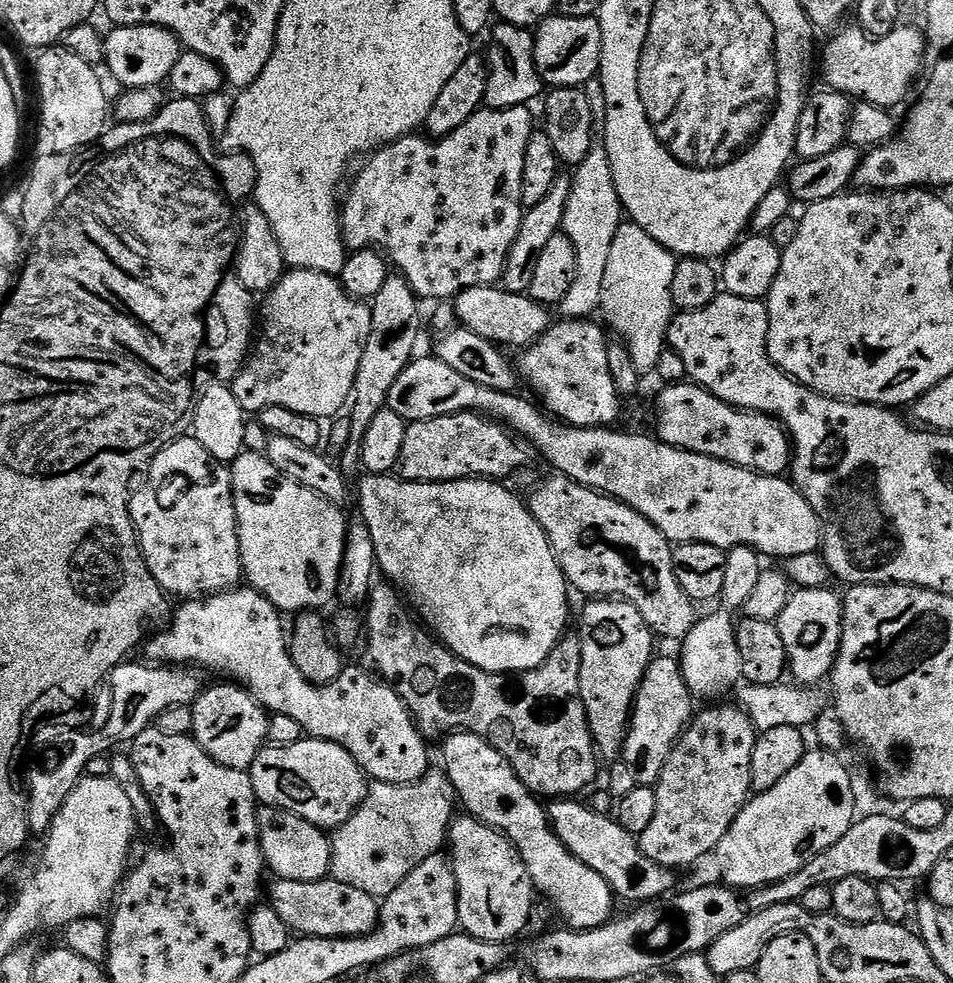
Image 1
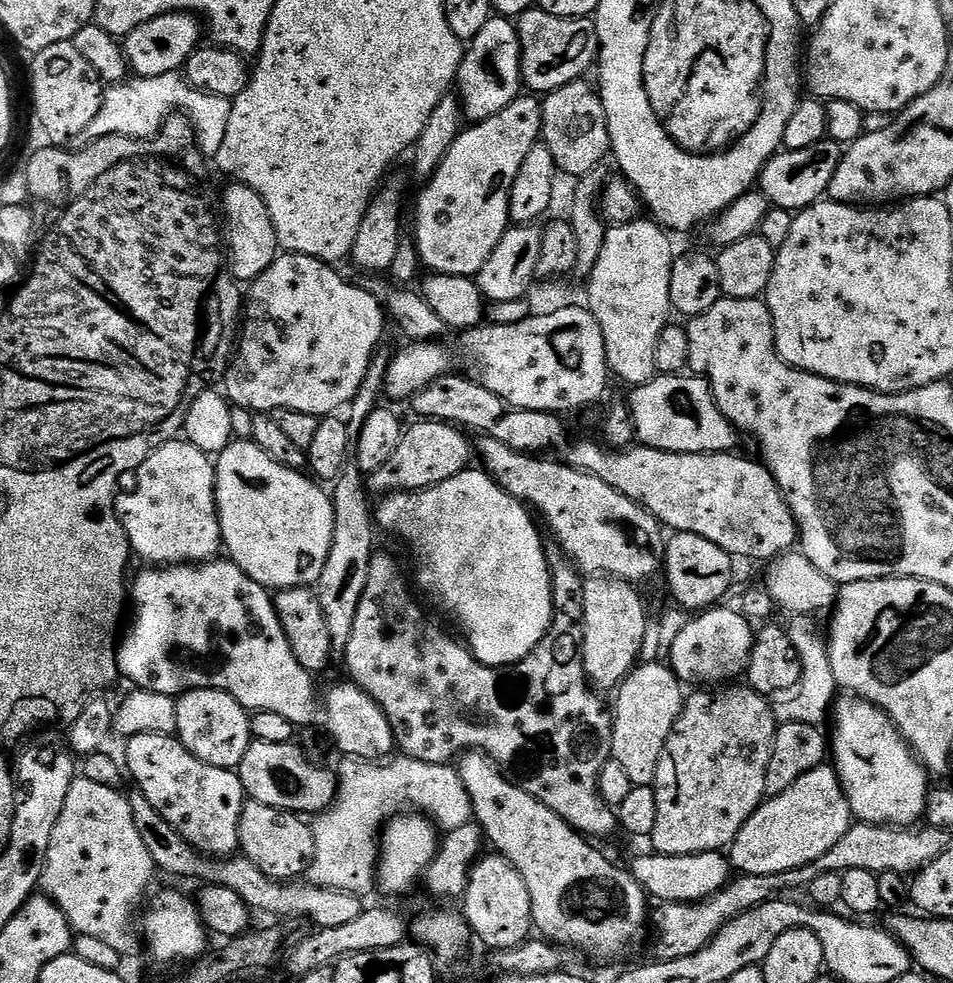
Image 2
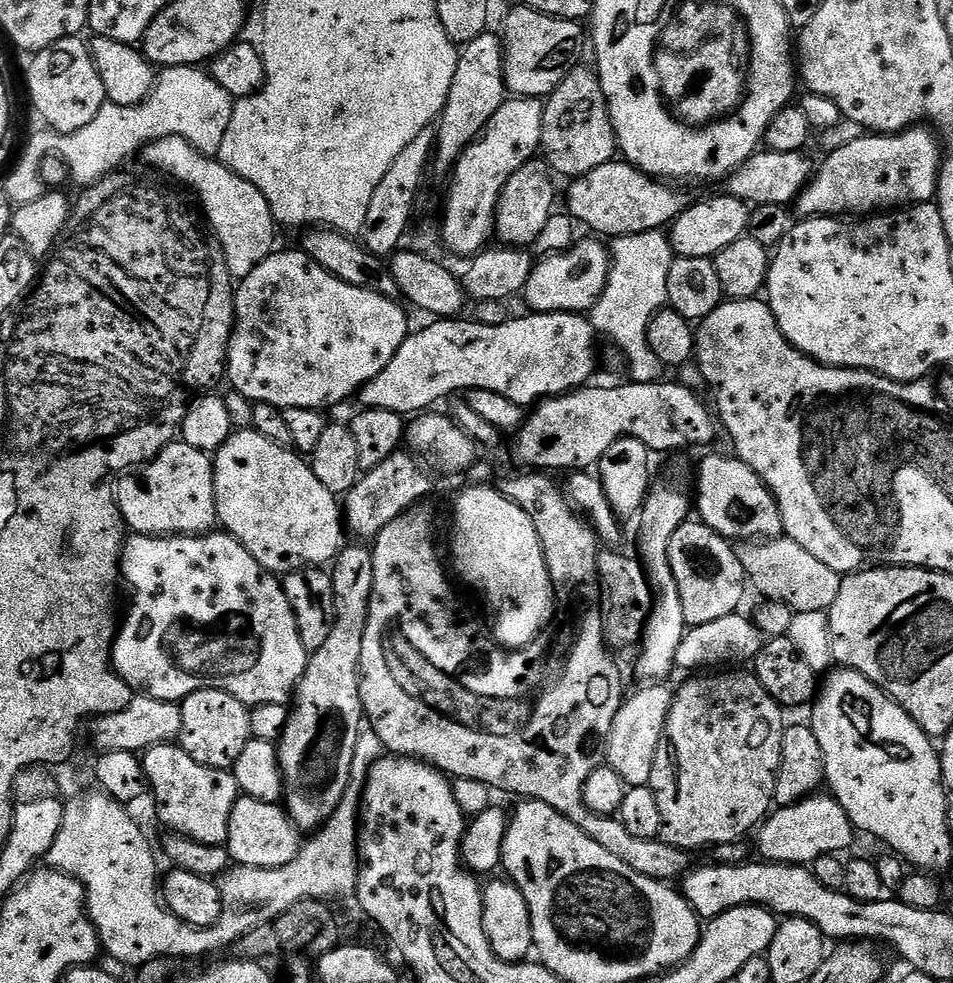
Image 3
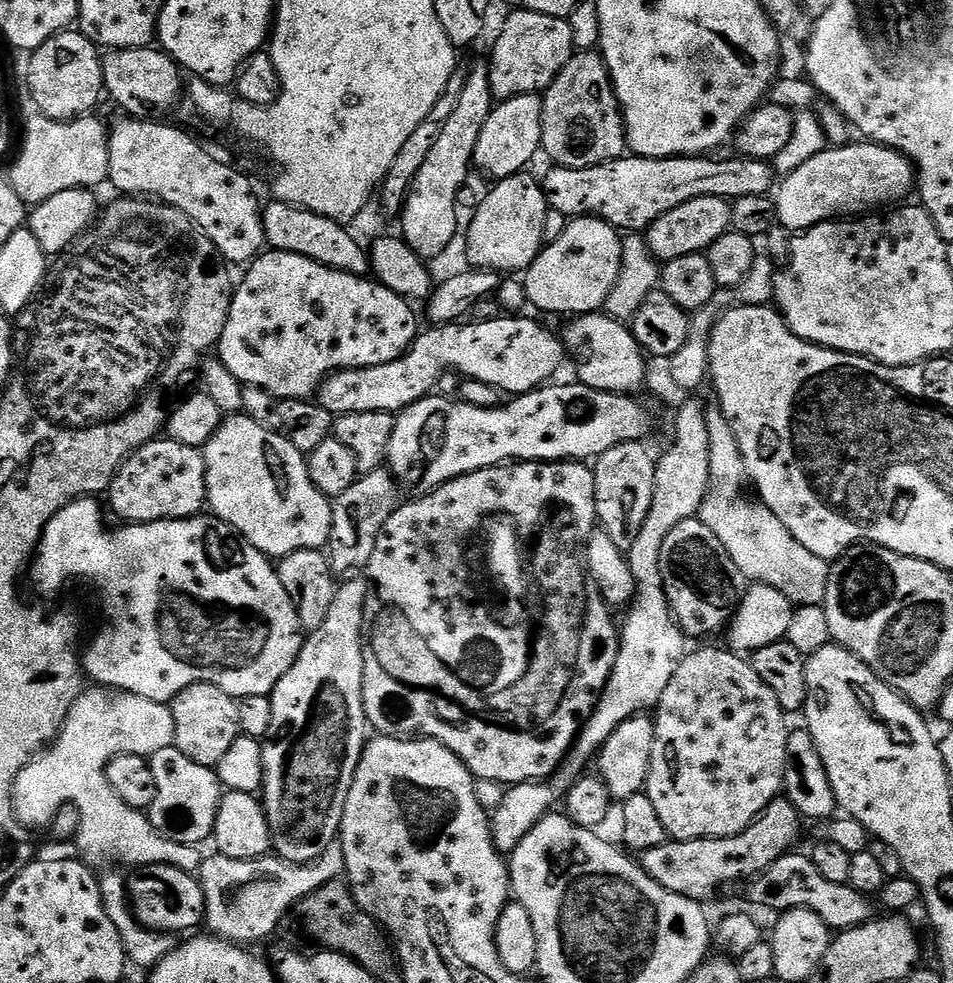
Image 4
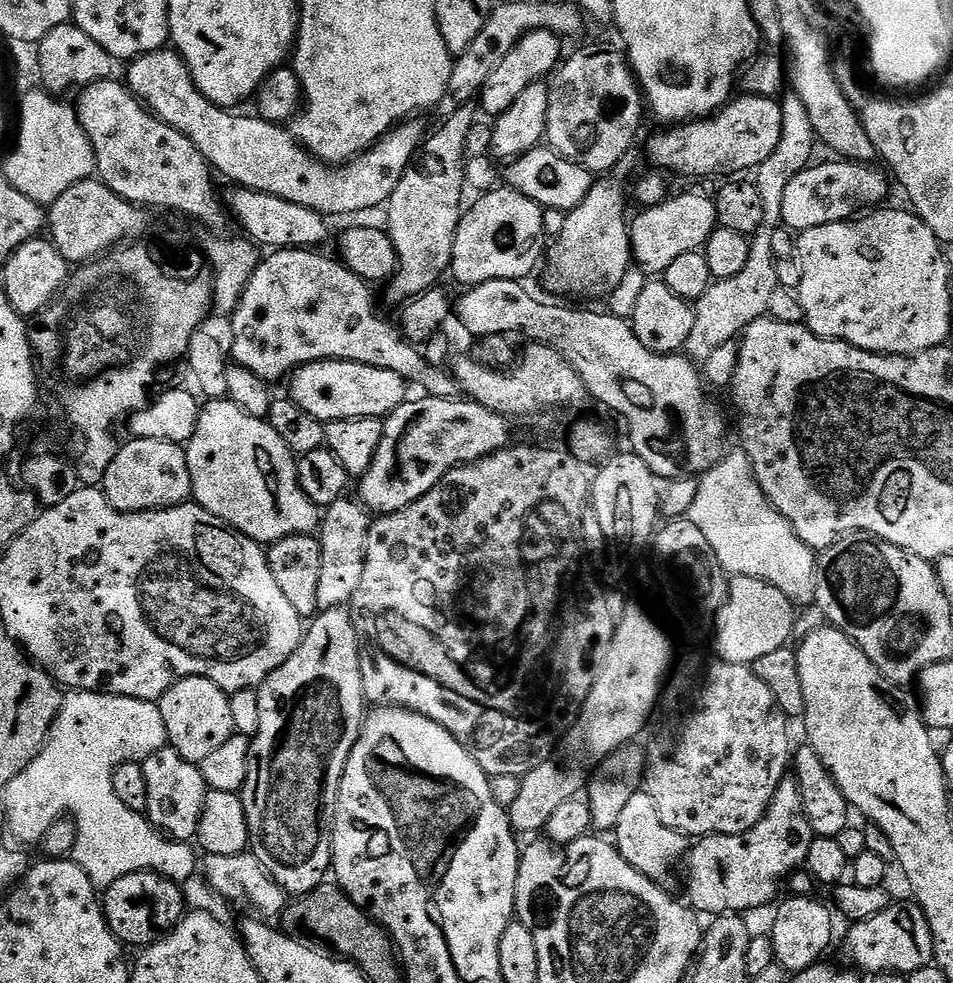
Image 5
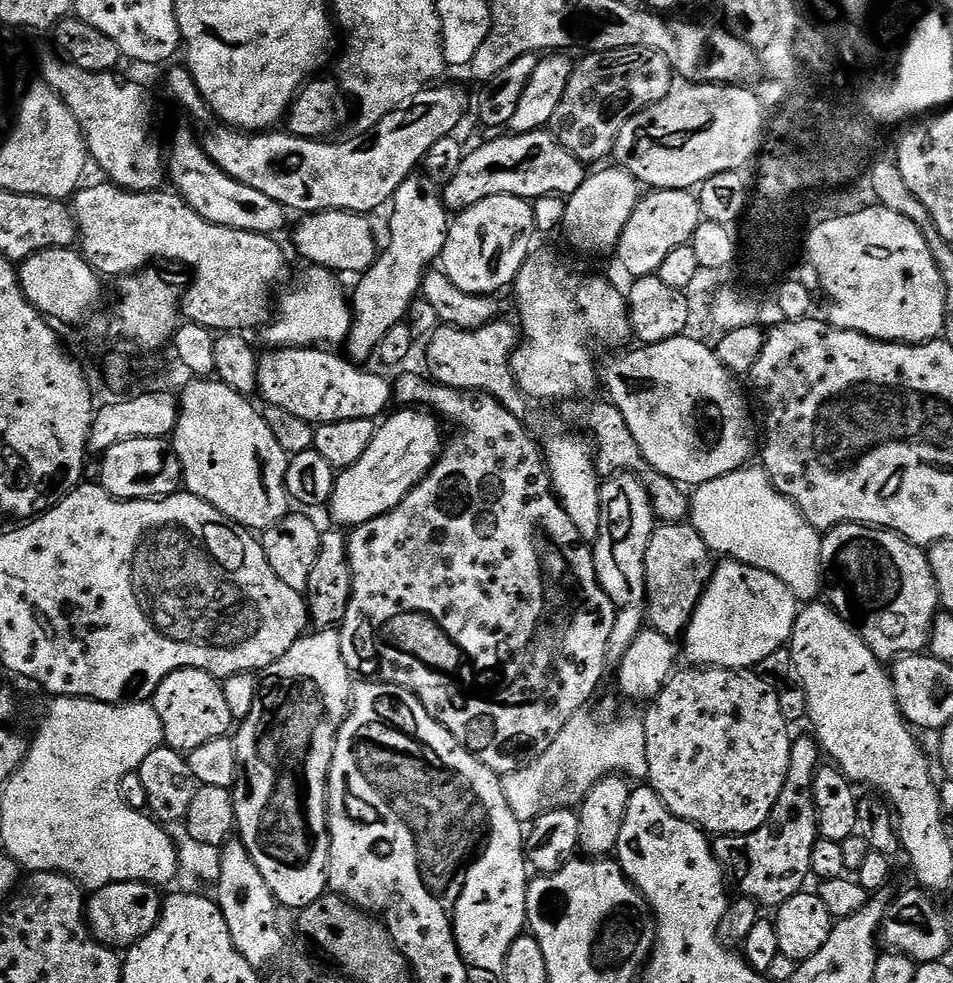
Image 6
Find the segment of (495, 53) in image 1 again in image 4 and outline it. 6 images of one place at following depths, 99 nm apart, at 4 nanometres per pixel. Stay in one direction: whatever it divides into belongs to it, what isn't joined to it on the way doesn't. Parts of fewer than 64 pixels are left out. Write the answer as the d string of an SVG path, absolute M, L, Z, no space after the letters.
M481 62L477 68L467 69L458 106L442 126L425 164L413 180L403 211L398 216L403 240L419 256L431 258L441 254L458 233L456 195L463 190L468 180L468 167L471 169L474 164L472 155L478 146L478 134L482 134L482 126L486 126L486 118L490 118L493 107L488 65Z

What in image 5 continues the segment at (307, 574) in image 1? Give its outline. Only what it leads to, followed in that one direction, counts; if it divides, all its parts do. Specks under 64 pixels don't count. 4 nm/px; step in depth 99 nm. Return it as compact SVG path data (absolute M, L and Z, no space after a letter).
M208 400L201 407L198 426L186 445L191 499L201 504L210 514L222 518L222 522L248 536L261 546L271 546L287 536L307 536L315 533L322 519L321 509L316 507L302 490L296 473L297 457L288 449L286 442L270 427L267 419L259 420L238 407L233 400Z

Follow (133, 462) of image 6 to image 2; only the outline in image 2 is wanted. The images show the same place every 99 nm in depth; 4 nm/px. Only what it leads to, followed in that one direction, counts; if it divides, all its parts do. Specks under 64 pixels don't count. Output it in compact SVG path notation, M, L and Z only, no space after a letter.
M186 438L171 440L158 446L158 450L154 450L150 454L150 458L146 458L146 462L140 464L134 473L134 479L136 479L136 489L129 496L117 495L116 513L128 535L128 545L132 547L133 553L137 557L141 556L142 559L149 560L149 565L152 566L175 566L189 562L211 562L221 555L220 515L216 509L216 465L209 453L198 450L198 446L194 446Z

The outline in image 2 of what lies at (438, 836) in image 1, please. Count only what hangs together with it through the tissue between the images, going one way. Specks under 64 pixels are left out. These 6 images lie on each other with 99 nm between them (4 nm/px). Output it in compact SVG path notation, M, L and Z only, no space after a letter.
M403 754L397 755L395 758L380 760L357 760L355 758L341 759L340 768L338 767L338 779L336 782L336 799L324 812L315 813L314 819L311 821L312 833L314 834L314 858L306 873L307 883L313 884L318 888L329 888L330 890L338 890L339 892L349 892L355 896L364 898L371 888L375 889L378 884L378 865L380 862L380 845L382 843L382 829L393 816L397 815L401 810L415 810L417 813L423 814L431 818L437 829L441 833L447 834L450 830L458 830L458 826L466 826L473 823L472 799L466 790L466 786L462 782L459 771L452 764L431 764L430 762L422 762L416 760L413 756Z

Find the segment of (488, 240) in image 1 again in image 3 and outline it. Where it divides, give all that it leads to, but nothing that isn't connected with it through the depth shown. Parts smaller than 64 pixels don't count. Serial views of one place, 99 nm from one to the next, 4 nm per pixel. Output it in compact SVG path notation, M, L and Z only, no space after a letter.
M508 98L484 127L475 144L469 146L450 173L448 197L444 200L444 225L439 225L443 247L456 256L471 258L483 252L493 239L496 207L506 182L525 162L541 151L542 114L540 98Z

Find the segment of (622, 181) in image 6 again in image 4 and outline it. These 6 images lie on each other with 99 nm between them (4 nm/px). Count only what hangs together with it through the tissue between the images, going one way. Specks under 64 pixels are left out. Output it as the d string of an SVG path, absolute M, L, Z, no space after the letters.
M583 216L571 219L563 233L542 248L531 266L525 269L522 283L527 303L542 312L573 317L601 311L607 305L610 290L614 288L621 272L622 244L621 233L600 217Z

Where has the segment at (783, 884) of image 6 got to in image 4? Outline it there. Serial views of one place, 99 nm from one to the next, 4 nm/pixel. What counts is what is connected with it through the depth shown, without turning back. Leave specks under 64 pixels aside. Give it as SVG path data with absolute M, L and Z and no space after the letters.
M777 798L770 802L770 806L766 806L766 810L750 827L738 834L733 836L708 836L705 840L674 840L668 838L656 848L639 853L638 863L643 872L650 878L654 878L654 882L658 882L658 886L662 886L674 894L682 894L682 898L708 902L708 899L719 888L724 888L727 884L736 884L739 880L747 882L760 876L767 868L774 866L774 862L778 862L778 858L782 858L793 851L797 847L796 843L800 840L800 824L802 825L802 817L798 814L798 810L794 810L791 802L786 798Z

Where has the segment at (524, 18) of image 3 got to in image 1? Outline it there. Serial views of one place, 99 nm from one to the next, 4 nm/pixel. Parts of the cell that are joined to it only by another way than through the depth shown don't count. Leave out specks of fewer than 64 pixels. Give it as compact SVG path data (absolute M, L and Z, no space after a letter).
M553 14L543 20L534 32L534 62L541 80L552 88L579 88L588 80L597 79L602 54L602 30L596 16L561 16Z

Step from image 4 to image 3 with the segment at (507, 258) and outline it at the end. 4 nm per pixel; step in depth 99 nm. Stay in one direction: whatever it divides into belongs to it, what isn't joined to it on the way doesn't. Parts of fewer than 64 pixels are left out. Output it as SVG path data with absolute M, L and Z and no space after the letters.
M533 158L517 170L508 179L496 207L495 235L500 236L499 243L504 246L527 249L535 245L542 226L554 215L556 188L552 185L554 173L543 159Z

